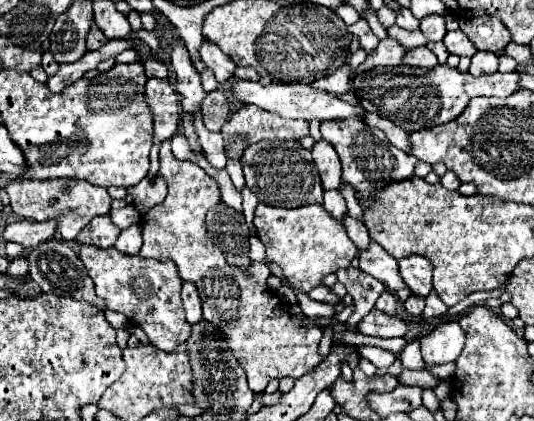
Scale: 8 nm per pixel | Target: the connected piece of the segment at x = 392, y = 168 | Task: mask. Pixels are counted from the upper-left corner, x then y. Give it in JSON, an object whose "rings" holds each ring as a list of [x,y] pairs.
{"rings":[[[353,114],[351,118],[321,122],[321,136],[323,140],[331,142],[337,150],[343,166],[343,180],[349,182],[355,188],[355,192],[367,198],[369,202],[373,202],[375,192],[381,190],[385,182],[399,182],[403,178],[413,176],[413,166],[417,158],[403,150],[395,150],[395,146],[387,142],[381,130],[367,126],[361,118],[357,118],[357,114]]]}

